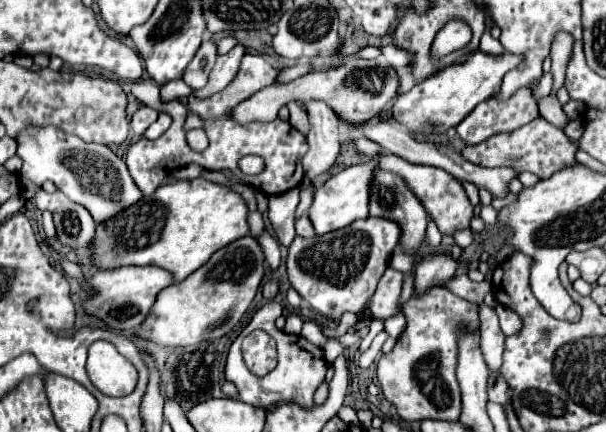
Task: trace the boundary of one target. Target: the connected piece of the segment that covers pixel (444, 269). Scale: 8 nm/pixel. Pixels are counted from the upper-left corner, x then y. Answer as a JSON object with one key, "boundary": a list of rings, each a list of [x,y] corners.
{"boundary":[[[435,253],[435,255],[421,257],[421,263],[415,267],[415,293],[413,293],[413,297],[425,295],[433,287],[445,287],[445,283],[455,277],[455,269],[457,269],[457,263],[447,253]]]}

